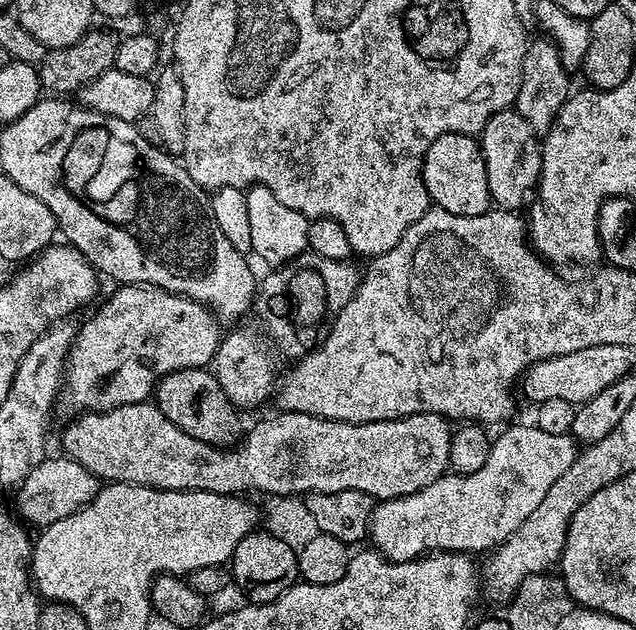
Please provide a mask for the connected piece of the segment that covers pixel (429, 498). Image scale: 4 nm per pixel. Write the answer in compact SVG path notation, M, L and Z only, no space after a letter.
M536 424L530 426L507 425L499 438L495 437L490 444L488 460L471 474L455 474L447 472L437 478L428 488L420 488L420 492L412 492L403 498L387 498L379 501L370 518L368 538L373 549L389 558L391 562L411 562L431 552L465 552L478 556L481 550L493 551L507 542L524 520L536 512L540 500L548 496L548 488L572 468L579 456L580 446L570 434L552 436L552 432L544 432Z

